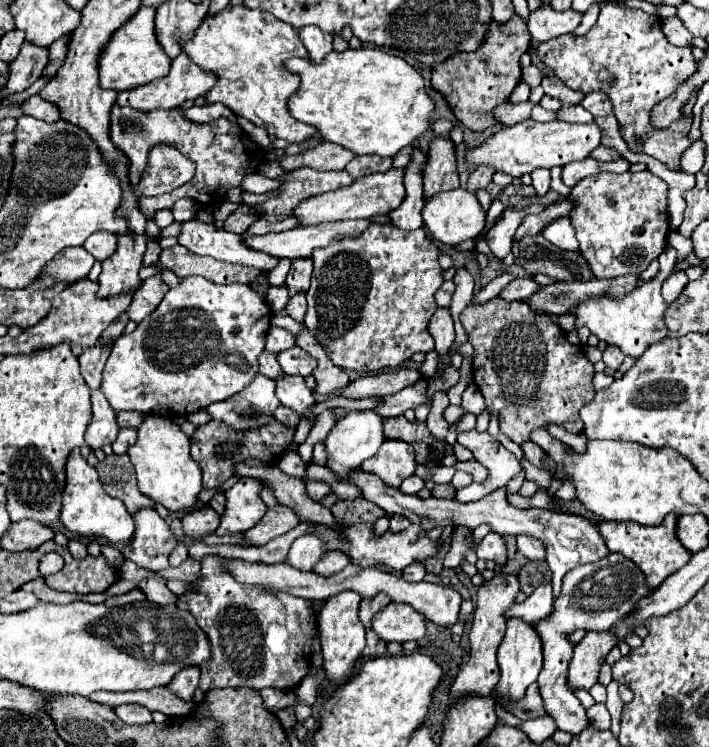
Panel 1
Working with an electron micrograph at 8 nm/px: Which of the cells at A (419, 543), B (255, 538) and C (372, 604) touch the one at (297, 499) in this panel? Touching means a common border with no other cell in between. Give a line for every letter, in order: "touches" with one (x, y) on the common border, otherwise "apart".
A: touches (333, 529)
B: touches (291, 509)
C: apart

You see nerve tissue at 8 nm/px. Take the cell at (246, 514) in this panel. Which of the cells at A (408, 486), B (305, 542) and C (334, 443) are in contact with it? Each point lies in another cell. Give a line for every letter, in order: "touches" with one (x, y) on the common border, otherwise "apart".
A: apart
B: apart
C: apart

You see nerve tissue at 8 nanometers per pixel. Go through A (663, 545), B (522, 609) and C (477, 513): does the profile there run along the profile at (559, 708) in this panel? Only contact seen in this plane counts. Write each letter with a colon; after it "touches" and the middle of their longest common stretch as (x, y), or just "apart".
A: touches (635, 565)
B: touches (545, 616)
C: touches (577, 566)

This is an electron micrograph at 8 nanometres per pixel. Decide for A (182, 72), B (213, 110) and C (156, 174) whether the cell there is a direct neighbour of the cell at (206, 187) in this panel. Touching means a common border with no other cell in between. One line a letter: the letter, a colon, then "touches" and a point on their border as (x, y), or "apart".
A: touches (145, 110)
B: touches (206, 121)
C: touches (146, 165)

